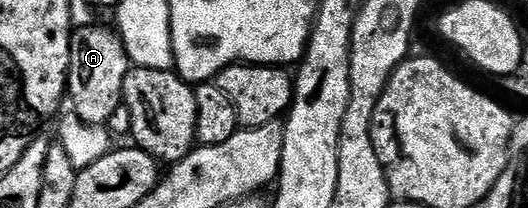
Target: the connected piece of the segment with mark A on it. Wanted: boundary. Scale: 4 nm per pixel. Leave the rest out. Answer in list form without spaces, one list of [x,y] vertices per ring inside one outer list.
[[[81,27],[69,36],[69,85],[68,102],[73,102],[72,114],[90,125],[108,124],[111,113],[123,106],[121,90],[131,62],[125,51],[124,42],[116,30],[105,27]]]

